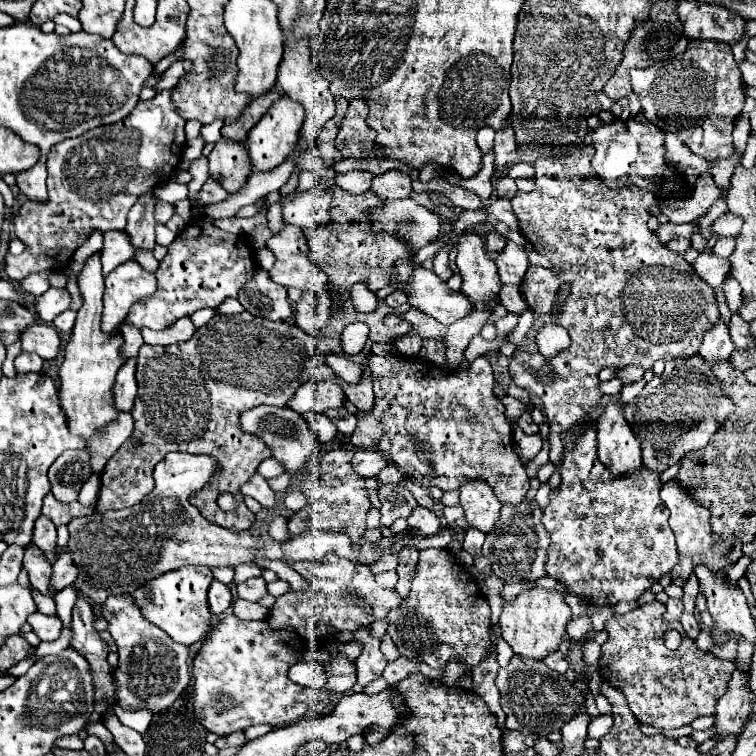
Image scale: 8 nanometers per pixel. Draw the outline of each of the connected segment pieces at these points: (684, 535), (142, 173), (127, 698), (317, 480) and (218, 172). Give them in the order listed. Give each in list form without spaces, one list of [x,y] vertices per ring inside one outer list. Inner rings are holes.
[[[667,482],[661,488],[661,500],[665,502],[665,506],[671,510],[671,518],[669,518],[669,526],[675,532],[677,538],[677,552],[679,552],[679,562],[671,568],[671,580],[673,584],[685,584],[687,578],[693,574],[695,566],[703,564],[713,572],[721,572],[727,570],[731,564],[735,564],[743,552],[741,552],[741,542],[737,542],[735,538],[723,540],[719,544],[713,546],[711,542],[711,528],[709,528],[709,510],[701,508],[685,488],[677,486],[675,482]]]
[[[171,90],[159,92],[153,100],[139,102],[127,120],[119,124],[103,126],[85,132],[79,138],[63,140],[55,144],[47,154],[47,190],[51,200],[47,204],[23,204],[19,214],[15,216],[15,234],[27,246],[21,256],[5,256],[5,276],[11,282],[19,282],[35,272],[63,272],[67,268],[67,260],[71,260],[73,252],[87,242],[93,230],[109,232],[109,230],[125,230],[127,212],[135,204],[137,198],[155,190],[157,186],[171,180],[177,170],[183,146],[185,146],[185,122],[175,112],[175,104],[171,104]]]
[[[111,596],[101,606],[101,618],[109,622],[107,630],[117,644],[119,666],[113,676],[117,680],[117,704],[123,710],[149,710],[161,714],[173,706],[189,684],[189,646],[173,642],[161,628],[143,620],[139,608],[131,604],[131,596]]]
[[[343,448],[329,450],[319,460],[309,464],[309,470],[305,470],[299,476],[295,486],[301,488],[303,494],[307,496],[307,506],[289,518],[287,530],[291,536],[301,534],[307,528],[315,528],[315,530],[327,530],[327,532],[343,532],[351,538],[353,544],[359,544],[359,540],[363,538],[363,534],[367,530],[365,516],[367,516],[371,504],[369,504],[367,490],[365,490],[365,478],[359,476],[351,468],[351,458],[353,458],[351,450],[343,450]],[[309,516],[319,518],[319,520],[313,520],[313,524],[307,524],[305,518],[309,518]]]
[[[219,140],[209,154],[209,176],[215,178],[227,192],[237,192],[245,186],[251,174],[249,154],[243,144]]]

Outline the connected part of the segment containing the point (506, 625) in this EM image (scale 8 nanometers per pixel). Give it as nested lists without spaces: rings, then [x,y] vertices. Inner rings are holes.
[[[533,588],[527,592],[521,592],[515,602],[503,606],[501,614],[501,634],[505,642],[513,648],[513,654],[521,658],[533,658],[533,660],[543,660],[551,652],[559,650],[563,636],[565,636],[565,626],[571,620],[571,608],[565,604],[563,594],[555,590],[543,590],[543,588]]]

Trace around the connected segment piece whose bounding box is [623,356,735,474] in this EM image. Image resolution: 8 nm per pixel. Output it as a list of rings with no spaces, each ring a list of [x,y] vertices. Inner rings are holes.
[[[699,356],[687,358],[687,360],[671,360],[665,364],[665,372],[661,376],[655,376],[653,382],[645,384],[645,390],[637,396],[637,402],[631,402],[623,408],[623,416],[633,428],[635,438],[641,444],[643,452],[643,464],[651,470],[661,474],[669,466],[677,464],[679,458],[689,450],[699,450],[703,444],[709,442],[709,438],[715,434],[715,428],[723,424],[723,420],[735,410],[735,404],[719,392],[719,384],[715,384],[715,376],[711,368],[703,368],[703,360]]]

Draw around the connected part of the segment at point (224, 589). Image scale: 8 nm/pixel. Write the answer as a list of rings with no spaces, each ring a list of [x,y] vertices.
[[[215,580],[209,588],[209,608],[211,608],[211,614],[219,616],[223,614],[233,602],[233,596],[231,596],[231,590],[229,586],[221,584],[219,580]]]

